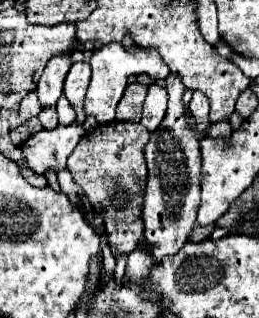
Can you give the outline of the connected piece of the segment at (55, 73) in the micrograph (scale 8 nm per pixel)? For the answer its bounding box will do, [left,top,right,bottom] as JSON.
[37,51,71,107]

